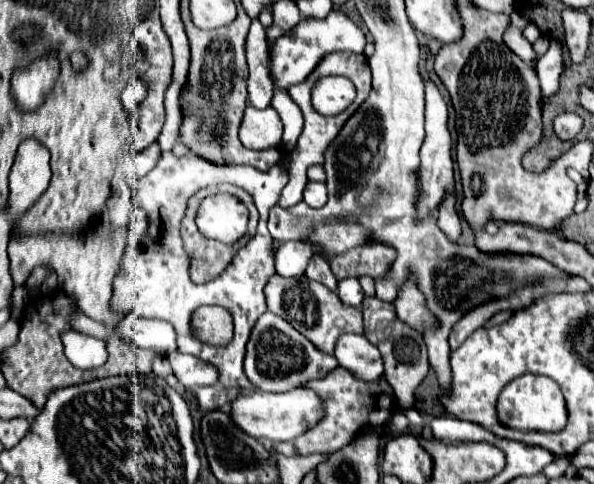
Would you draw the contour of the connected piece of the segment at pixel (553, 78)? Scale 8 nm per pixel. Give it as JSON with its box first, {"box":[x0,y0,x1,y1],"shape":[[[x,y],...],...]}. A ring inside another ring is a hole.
{"box":[536,39,563,97],"shape":[[[550,39],[548,51],[538,59],[536,71],[544,97],[552,96],[558,91],[563,70],[562,52],[562,42]]]}

